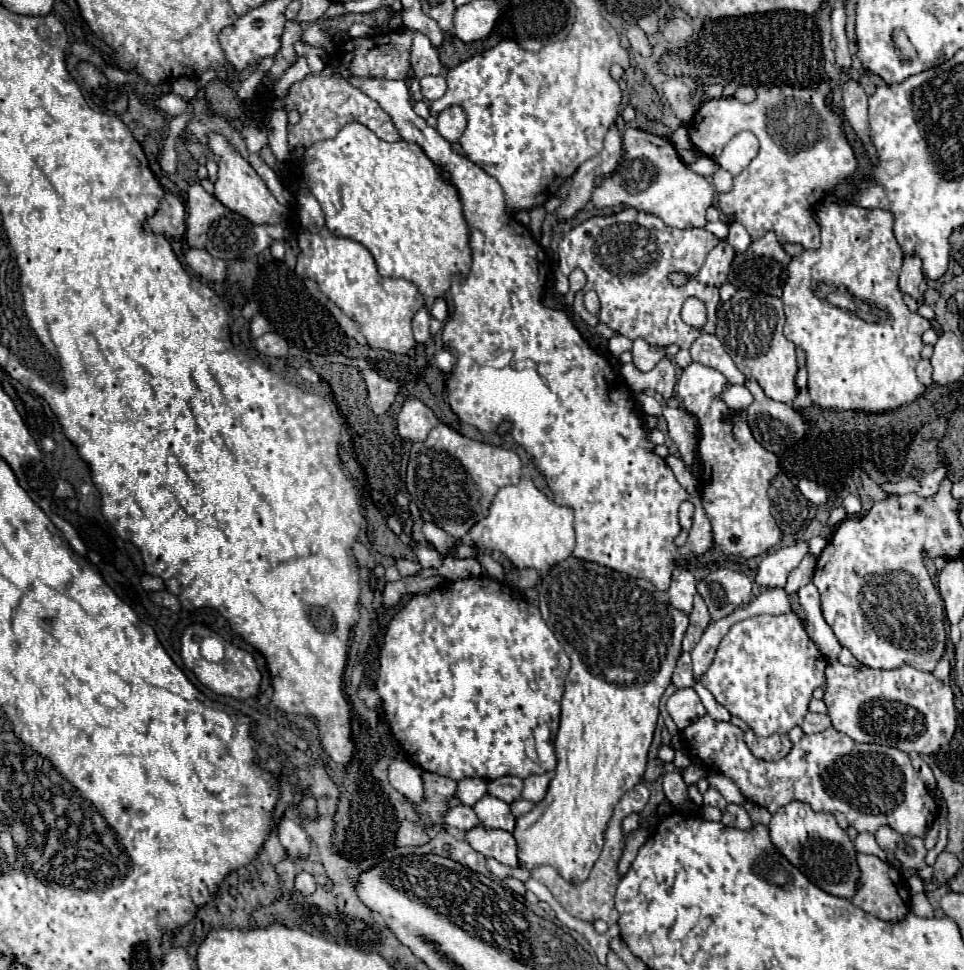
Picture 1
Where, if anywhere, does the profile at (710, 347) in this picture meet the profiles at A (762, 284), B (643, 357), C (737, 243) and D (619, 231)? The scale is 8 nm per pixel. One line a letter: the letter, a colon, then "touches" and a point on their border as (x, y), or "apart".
A: apart
B: apart
C: apart
D: touches (699, 336)

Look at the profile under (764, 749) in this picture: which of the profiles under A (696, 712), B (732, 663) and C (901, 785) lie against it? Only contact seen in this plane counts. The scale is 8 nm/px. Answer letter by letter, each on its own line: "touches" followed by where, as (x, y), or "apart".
A: apart
B: touches (766, 736)
C: touches (763, 758)

